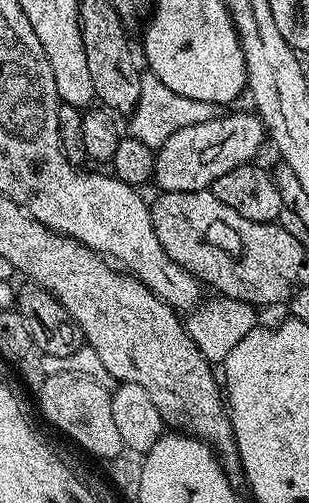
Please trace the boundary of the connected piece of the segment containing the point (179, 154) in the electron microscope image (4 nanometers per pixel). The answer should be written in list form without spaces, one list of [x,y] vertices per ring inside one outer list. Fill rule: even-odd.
[[[249,112],[250,114],[226,114],[223,116],[216,116],[212,120],[204,120],[204,124],[192,124],[188,128],[180,128],[176,132],[172,132],[168,136],[168,140],[164,140],[162,146],[157,147],[154,155],[154,176],[152,179],[153,185],[158,185],[157,188],[162,192],[196,192],[197,190],[209,190],[213,187],[216,180],[220,180],[220,176],[224,176],[224,172],[232,172],[232,168],[237,166],[245,166],[253,163],[254,158],[258,154],[258,149],[262,146],[262,141],[265,143],[268,138],[268,131],[265,126],[262,125],[262,119],[258,117],[257,113]]]

